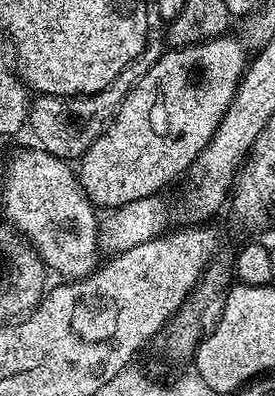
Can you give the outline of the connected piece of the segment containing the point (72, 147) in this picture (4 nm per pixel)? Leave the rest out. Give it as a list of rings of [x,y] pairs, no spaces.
[[[146,42],[145,51],[139,53],[139,57],[135,57],[135,61],[131,61],[131,65],[127,65],[127,69],[123,69],[123,73],[119,73],[119,77],[115,77],[115,81],[111,81],[111,85],[107,85],[107,89],[99,93],[68,97],[38,94],[29,104],[27,124],[28,130],[33,130],[33,135],[37,138],[36,146],[66,161],[80,160],[85,151],[91,149],[91,145],[95,145],[95,141],[99,141],[102,133],[112,125],[113,118],[119,113],[131,89],[135,89],[135,85],[143,81],[151,65],[155,65],[155,61],[161,59],[162,44],[160,43],[160,47],[159,44],[153,42]]]

